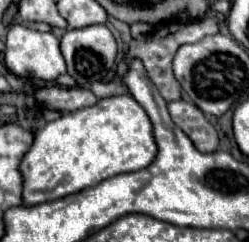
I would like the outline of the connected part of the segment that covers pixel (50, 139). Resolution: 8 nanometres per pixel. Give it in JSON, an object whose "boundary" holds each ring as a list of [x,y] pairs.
{"boundary":[[[129,94],[101,98],[95,106],[67,112],[61,118],[45,124],[41,130],[37,130],[35,142],[21,162],[23,202],[25,202],[25,206],[49,202],[55,198],[75,194],[83,188],[97,186],[105,178],[143,170],[155,160],[155,154],[157,154],[157,142],[155,142],[153,126],[151,126],[147,112],[139,106],[139,102],[135,102],[135,98]]]}

